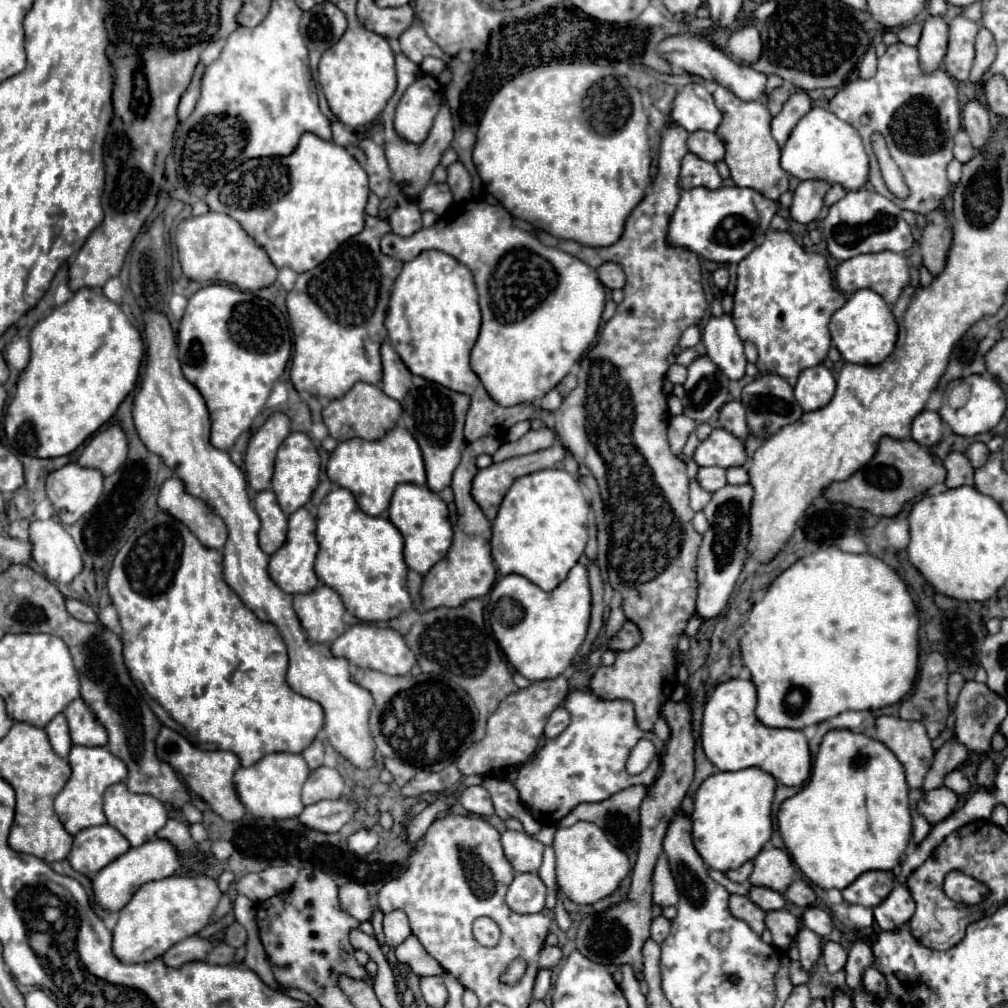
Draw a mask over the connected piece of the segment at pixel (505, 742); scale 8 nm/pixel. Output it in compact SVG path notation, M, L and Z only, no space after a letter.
M559 675L555 679L535 681L527 689L519 689L517 693L511 693L509 697L505 697L487 721L485 739L481 743L475 743L473 747L469 747L457 759L457 765L459 765L461 773L463 775L489 775L489 777L497 775L497 777L501 777L505 773L491 773L497 763L499 763L499 767L503 767L503 765L511 765L511 767L523 765L533 755L533 751L537 749L539 739L543 735L543 727L547 725L549 715L559 705L563 705L567 693L569 693L567 677Z

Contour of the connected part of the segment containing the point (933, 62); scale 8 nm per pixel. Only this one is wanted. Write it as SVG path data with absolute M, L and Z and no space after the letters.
M929 15L923 23L923 33L919 39L919 61L923 65L923 69L931 71L937 69L945 57L945 49L947 49L947 31L949 25L945 21L945 17L939 15Z

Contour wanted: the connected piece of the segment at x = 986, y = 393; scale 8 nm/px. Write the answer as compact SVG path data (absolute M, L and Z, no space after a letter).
M969 375L959 381L971 385L969 401L963 407L953 409L945 399L939 409L941 419L953 429L953 433L963 437L993 429L1007 409L1007 397L1001 383L989 375Z

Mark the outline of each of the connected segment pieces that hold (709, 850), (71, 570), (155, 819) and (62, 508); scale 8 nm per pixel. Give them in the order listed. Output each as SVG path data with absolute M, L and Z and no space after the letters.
M761 769L719 771L707 777L693 797L693 845L705 865L717 871L739 869L771 839L771 803L777 781Z
M33 521L29 541L33 543L33 561L51 583L69 585L81 573L81 553L59 521Z
M115 783L111 787L107 787L105 795L103 795L103 807L105 807L105 817L109 821L111 827L115 827L119 833L123 833L123 837L127 837L127 841L133 847L139 847L151 839L155 839L157 831L165 825L165 821L169 819L165 805L151 797L151 795L139 795L139 793L131 793L127 789L125 783Z
M67 463L47 477L47 495L59 519L67 525L91 511L97 505L101 493L103 473L93 467Z

